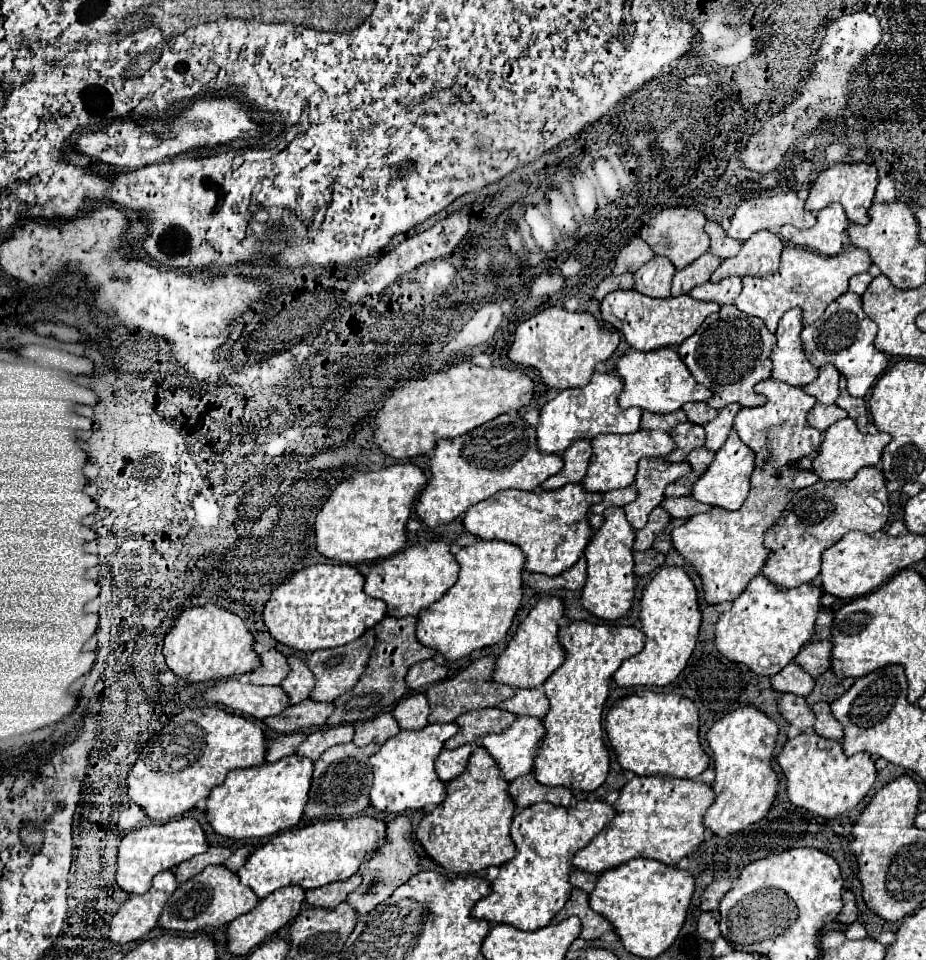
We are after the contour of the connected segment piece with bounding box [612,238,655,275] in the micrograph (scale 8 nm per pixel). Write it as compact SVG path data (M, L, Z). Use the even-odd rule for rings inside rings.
M635 238L619 251L612 274L619 275L623 274L623 272L635 272L645 262L649 262L653 256L655 256L653 250L643 240Z

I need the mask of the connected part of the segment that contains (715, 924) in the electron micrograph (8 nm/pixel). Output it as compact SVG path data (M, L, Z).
M713 910L713 912L703 912L697 920L697 934L703 938L703 940L717 940L721 936L719 932L719 912Z

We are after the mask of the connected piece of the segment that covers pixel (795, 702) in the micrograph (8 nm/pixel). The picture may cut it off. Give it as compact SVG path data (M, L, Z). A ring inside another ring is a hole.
M781 694L777 704L779 704L781 716L783 716L789 724L797 726L799 730L807 730L807 728L813 726L815 716L813 716L813 712L811 712L811 708L807 706L807 702L805 702L803 696Z

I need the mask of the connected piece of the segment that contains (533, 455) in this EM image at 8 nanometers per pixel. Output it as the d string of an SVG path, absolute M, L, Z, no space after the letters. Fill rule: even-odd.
M509 412L509 414L501 414L499 418L481 424L479 428L451 438L451 440L439 440L435 444L435 454L431 456L431 480L425 484L423 492L419 494L419 500L415 504L415 512L417 516L423 520L423 524L427 524L429 528L441 526L441 524L449 524L451 520L455 520L457 516L465 514L465 510L501 490L533 490L537 488L541 482L545 482L549 476L557 474L563 468L563 460L559 454L541 454L537 450L537 440L535 440L535 428L529 426L521 416L517 416L517 412Z

